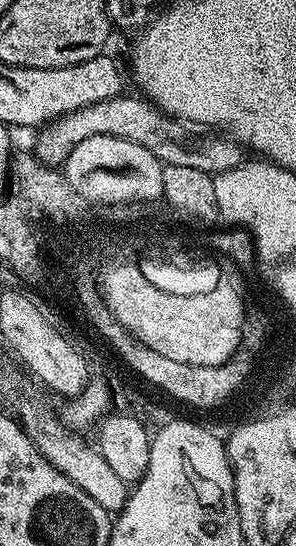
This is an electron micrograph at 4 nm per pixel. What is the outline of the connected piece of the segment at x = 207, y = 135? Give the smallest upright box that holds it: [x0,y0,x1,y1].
[32,95,244,175]

